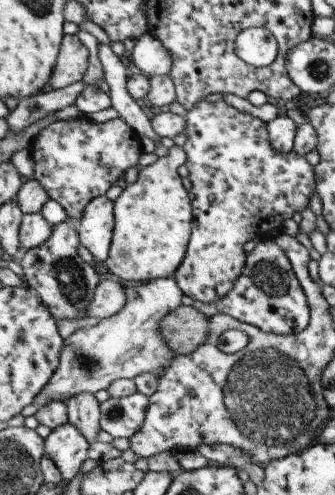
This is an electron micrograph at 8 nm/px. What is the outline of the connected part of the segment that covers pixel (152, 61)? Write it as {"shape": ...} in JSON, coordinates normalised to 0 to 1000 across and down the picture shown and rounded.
{"shape":[[[448,67],[403,79],[388,115],[397,131],[445,156],[504,149],[516,135],[516,113],[493,89]]]}

